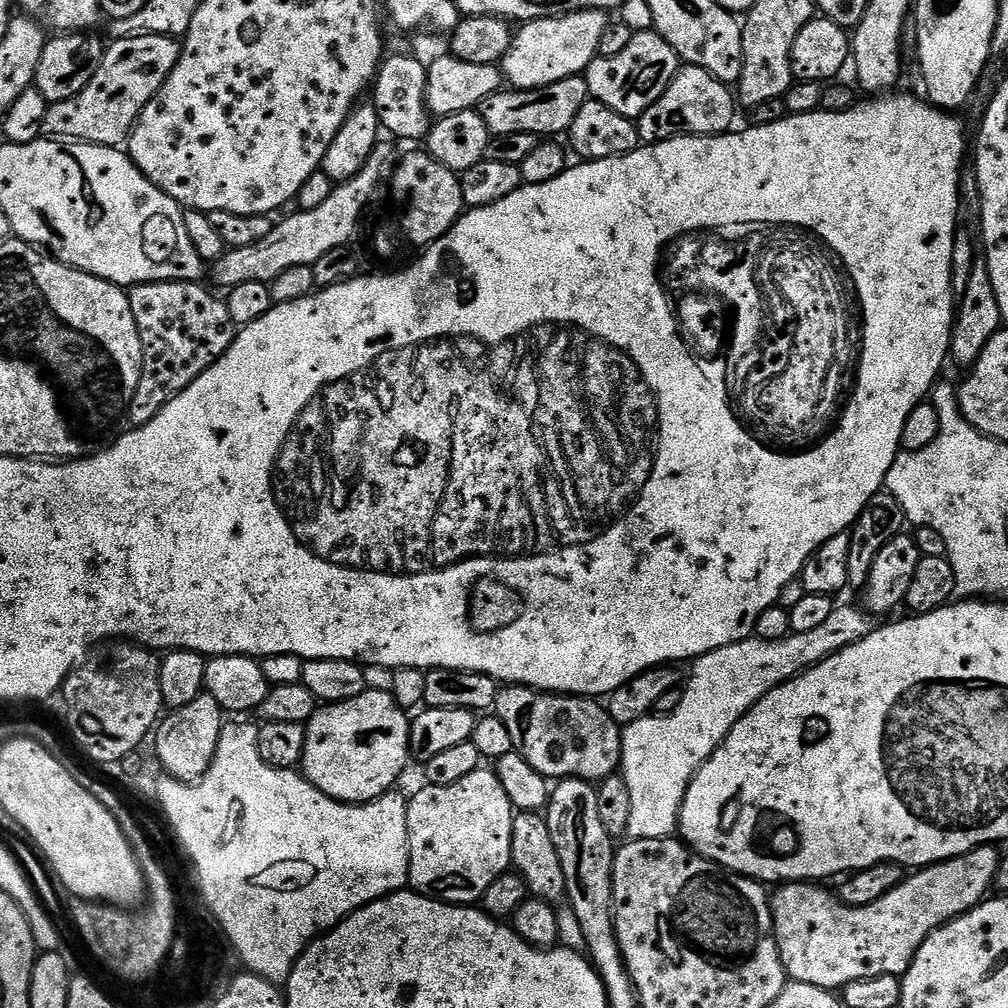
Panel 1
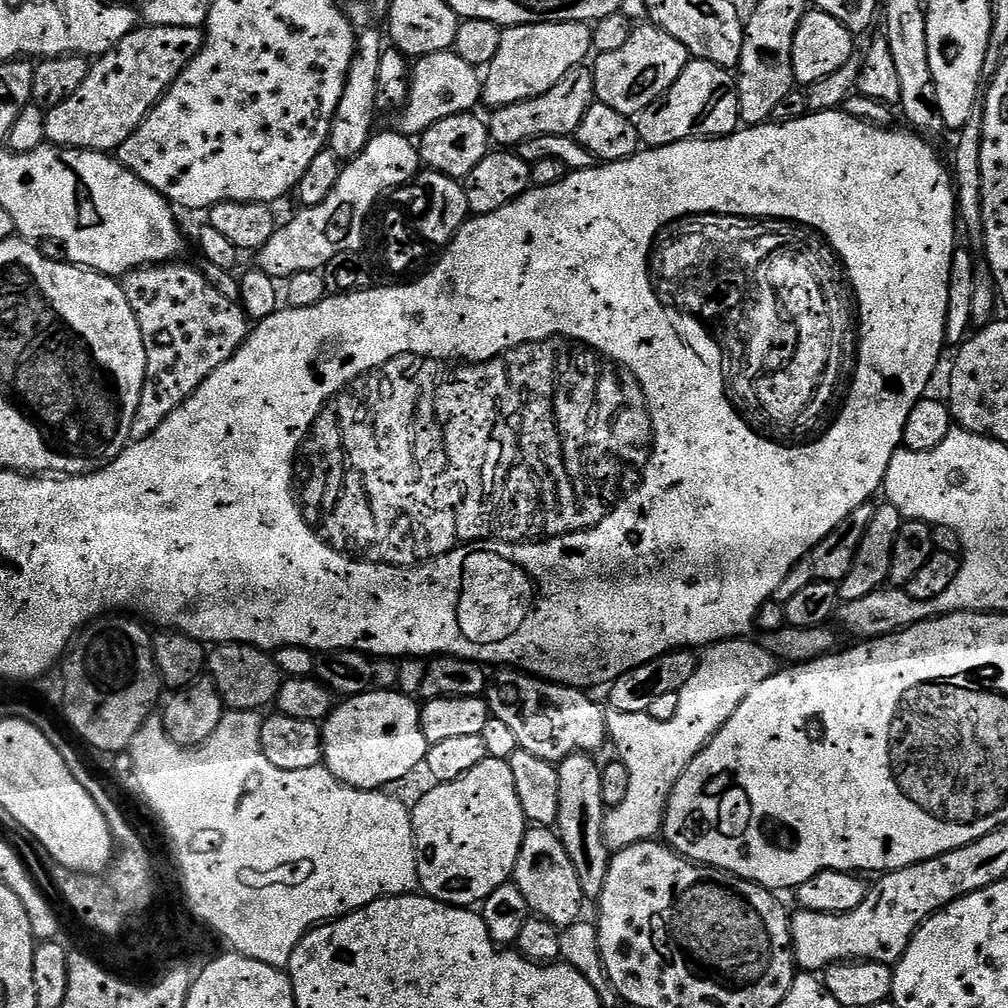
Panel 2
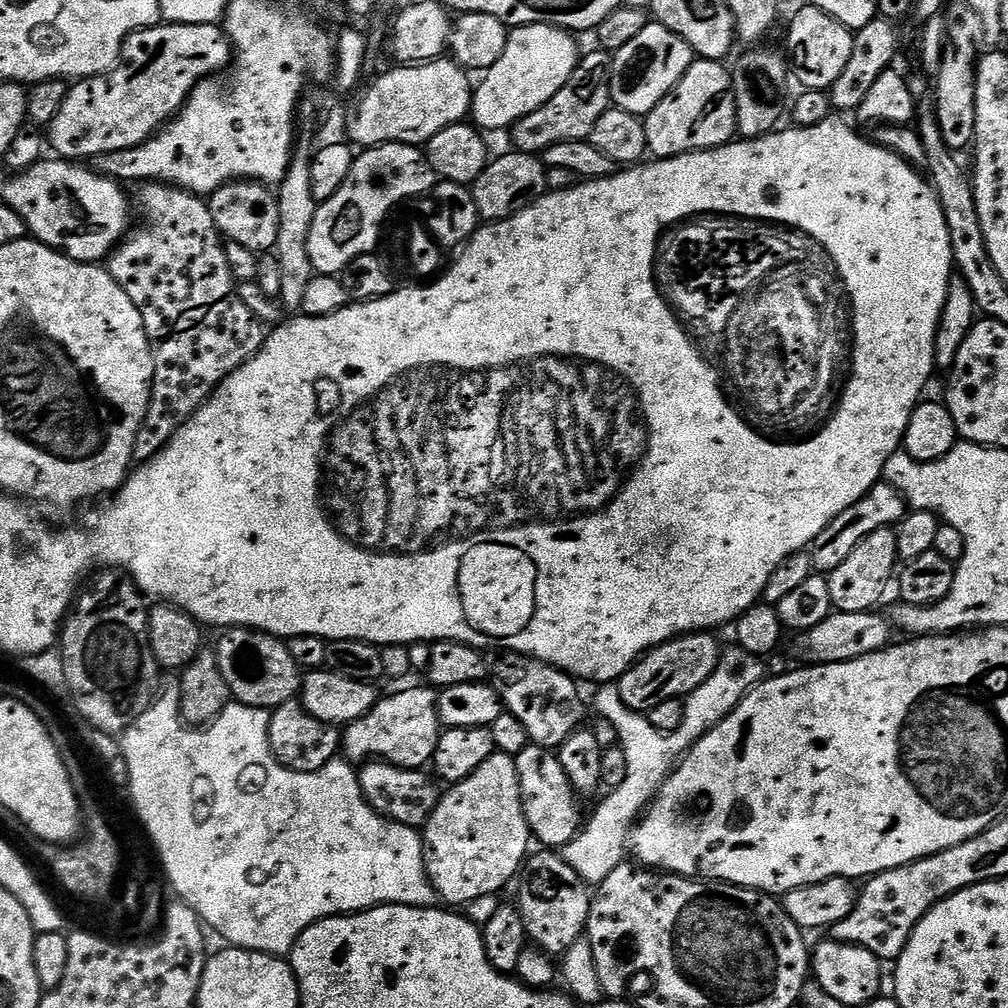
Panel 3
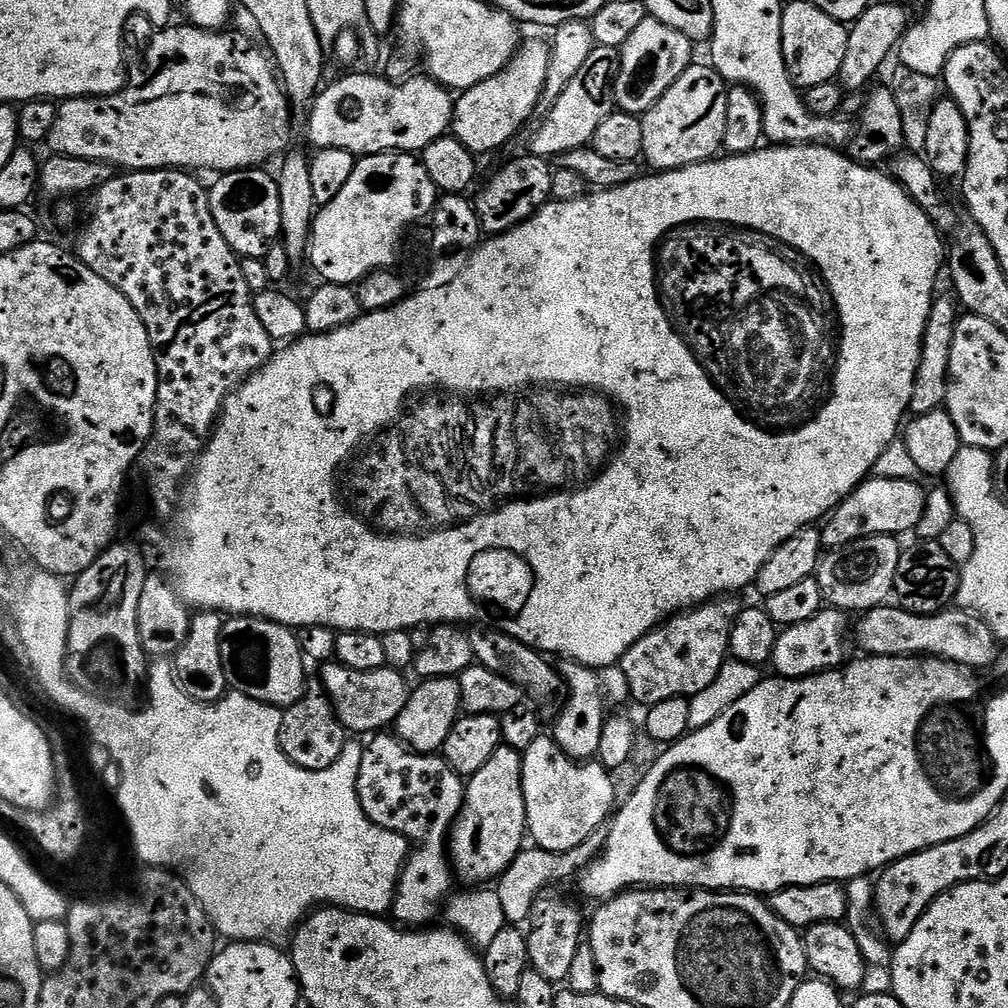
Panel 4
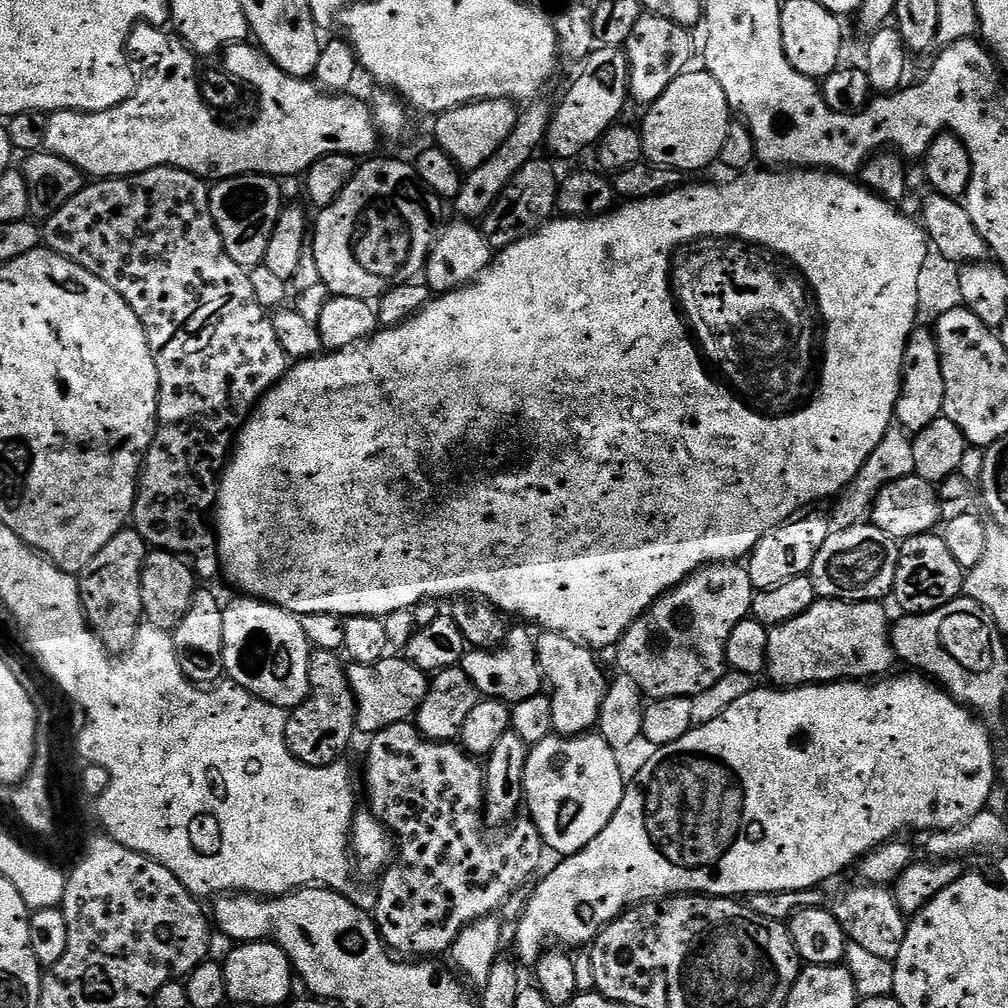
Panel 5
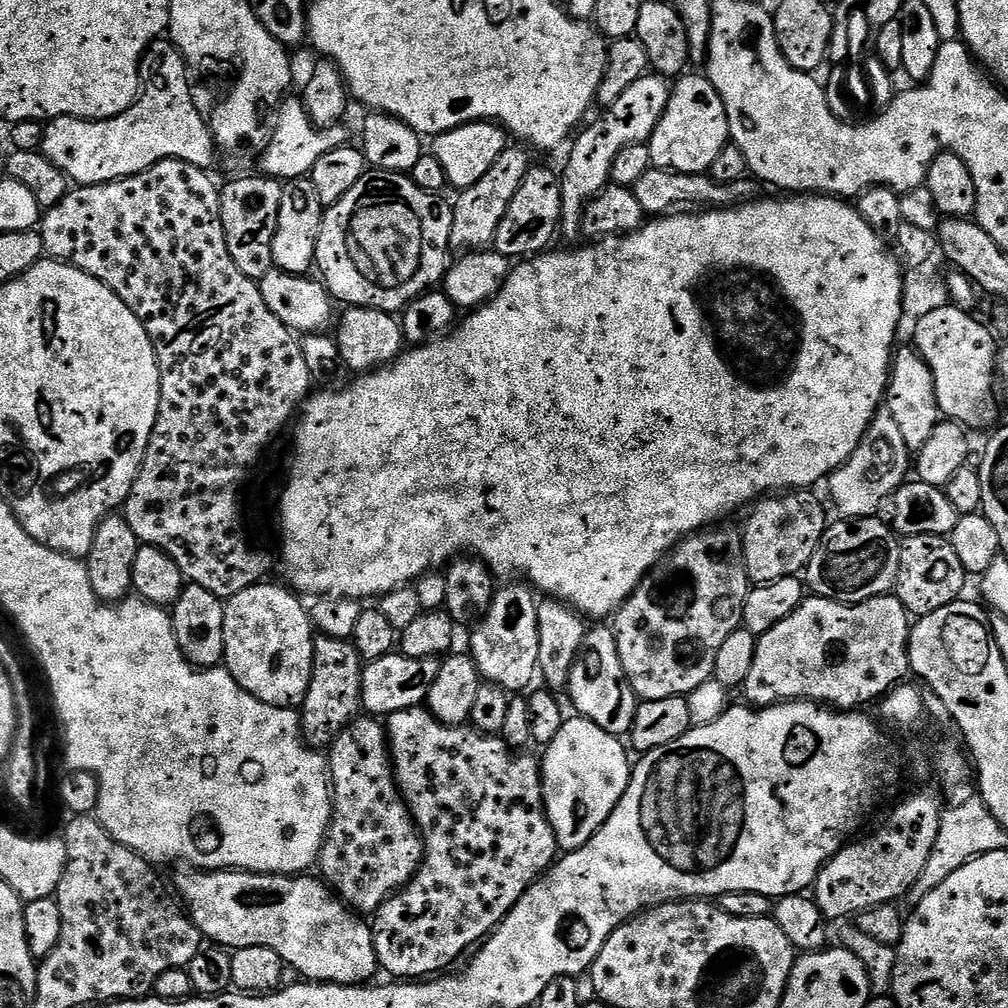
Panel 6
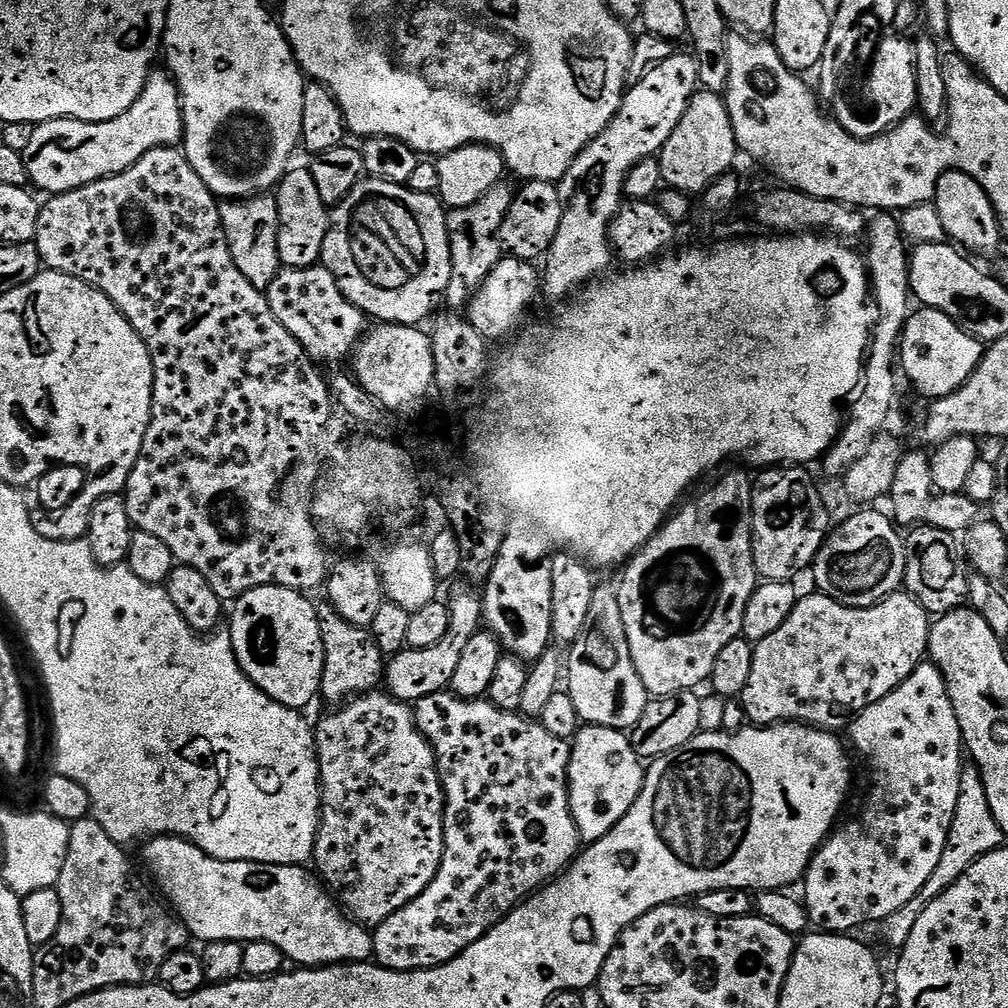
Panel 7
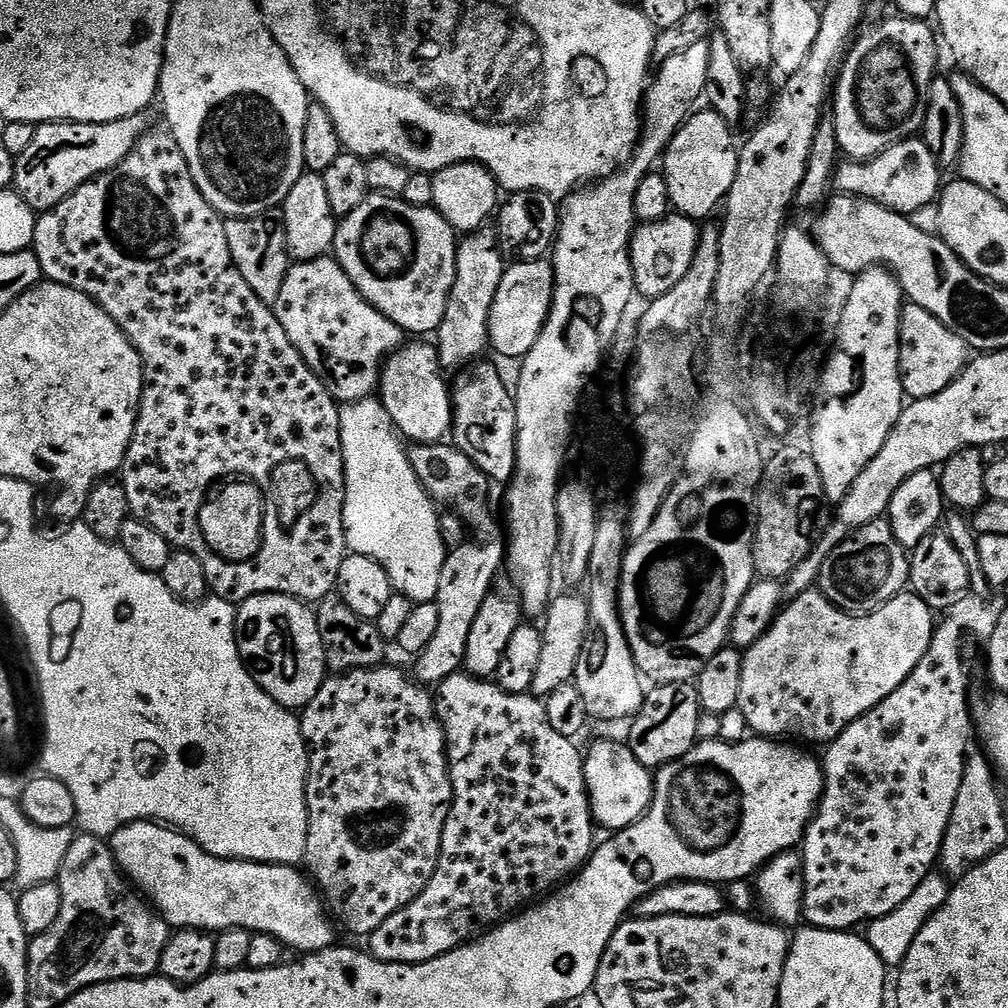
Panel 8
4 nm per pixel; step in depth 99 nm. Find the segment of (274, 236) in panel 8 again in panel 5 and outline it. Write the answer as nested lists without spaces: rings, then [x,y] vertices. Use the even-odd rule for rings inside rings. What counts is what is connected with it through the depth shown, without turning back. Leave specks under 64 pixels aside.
[[[253,174],[231,176],[211,185],[208,197],[212,217],[218,226],[218,234],[222,234],[226,254],[230,254],[238,266],[251,270],[264,263],[266,246],[270,246],[270,234],[274,234],[280,210],[286,204],[280,193],[280,184],[281,181],[275,176]]]

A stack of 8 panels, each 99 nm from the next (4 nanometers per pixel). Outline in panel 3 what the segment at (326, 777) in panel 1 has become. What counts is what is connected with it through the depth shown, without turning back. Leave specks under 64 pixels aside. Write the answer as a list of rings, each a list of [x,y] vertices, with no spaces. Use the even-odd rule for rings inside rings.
[[[423,687],[404,688],[385,700],[384,697],[377,699],[376,705],[365,716],[343,729],[343,755],[352,762],[364,762],[369,757],[379,758],[399,768],[423,769],[431,765],[442,725],[436,709],[437,693],[431,687]]]

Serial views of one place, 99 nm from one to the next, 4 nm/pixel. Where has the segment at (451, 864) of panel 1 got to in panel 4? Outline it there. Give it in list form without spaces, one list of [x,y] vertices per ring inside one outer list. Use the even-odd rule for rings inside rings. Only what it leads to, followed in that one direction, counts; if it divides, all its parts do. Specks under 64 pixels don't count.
[[[501,746],[468,781],[464,790],[464,805],[460,807],[452,831],[446,840],[451,863],[457,877],[480,886],[483,880],[495,881],[514,862],[526,844],[528,819],[526,798],[522,790],[522,756]]]

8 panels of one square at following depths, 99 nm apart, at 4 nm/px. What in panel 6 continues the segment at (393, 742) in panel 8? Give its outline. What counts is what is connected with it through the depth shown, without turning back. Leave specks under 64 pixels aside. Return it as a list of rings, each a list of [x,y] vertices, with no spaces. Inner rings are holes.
[[[361,714],[338,734],[326,752],[332,790],[332,820],[320,848],[319,875],[329,888],[360,914],[375,914],[397,892],[403,890],[424,861],[424,840],[416,819],[400,797],[396,774],[392,771],[392,754],[388,750],[388,733],[377,717]]]

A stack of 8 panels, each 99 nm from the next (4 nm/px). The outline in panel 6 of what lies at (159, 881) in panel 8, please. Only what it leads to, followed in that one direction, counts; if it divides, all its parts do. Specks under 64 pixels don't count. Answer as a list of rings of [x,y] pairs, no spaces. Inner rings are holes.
[[[180,870],[176,888],[192,921],[198,926],[201,937],[225,950],[266,946],[284,959],[285,965],[301,972],[308,982],[321,984],[366,984],[378,972],[376,938],[363,915],[349,908],[323,879],[312,874],[270,876],[266,872],[239,870]]]

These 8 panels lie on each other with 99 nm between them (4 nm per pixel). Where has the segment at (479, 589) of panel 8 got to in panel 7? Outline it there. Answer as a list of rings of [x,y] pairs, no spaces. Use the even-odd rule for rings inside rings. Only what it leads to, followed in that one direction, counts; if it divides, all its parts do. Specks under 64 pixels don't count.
[[[463,587],[453,594],[452,600],[447,601],[448,611],[452,613],[450,628],[446,630],[446,638],[438,642],[438,646],[408,648],[387,661],[382,684],[389,696],[396,700],[415,702],[426,698],[426,694],[434,694],[451,685],[458,662],[462,659],[462,650],[482,628],[481,597],[477,593],[475,596],[471,587]]]

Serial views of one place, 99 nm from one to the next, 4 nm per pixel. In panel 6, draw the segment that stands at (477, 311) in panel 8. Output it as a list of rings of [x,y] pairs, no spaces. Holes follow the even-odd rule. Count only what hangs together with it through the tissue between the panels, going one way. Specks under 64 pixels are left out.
[[[509,146],[498,154],[494,166],[490,166],[482,179],[474,182],[474,186],[463,189],[460,196],[452,204],[452,229],[450,230],[450,245],[459,250],[484,250],[495,241],[498,234],[498,222],[502,222],[506,210],[514,194],[518,194],[518,186],[522,186],[522,178],[534,167],[534,160],[528,157],[529,149],[524,146]]]

